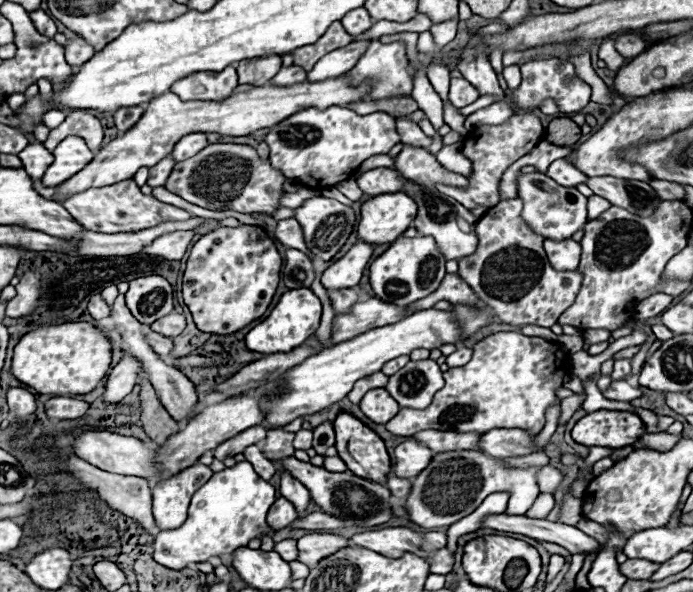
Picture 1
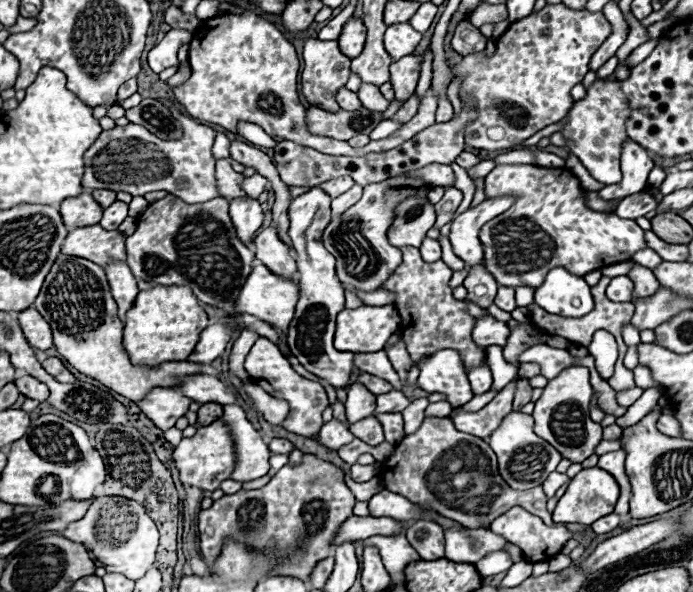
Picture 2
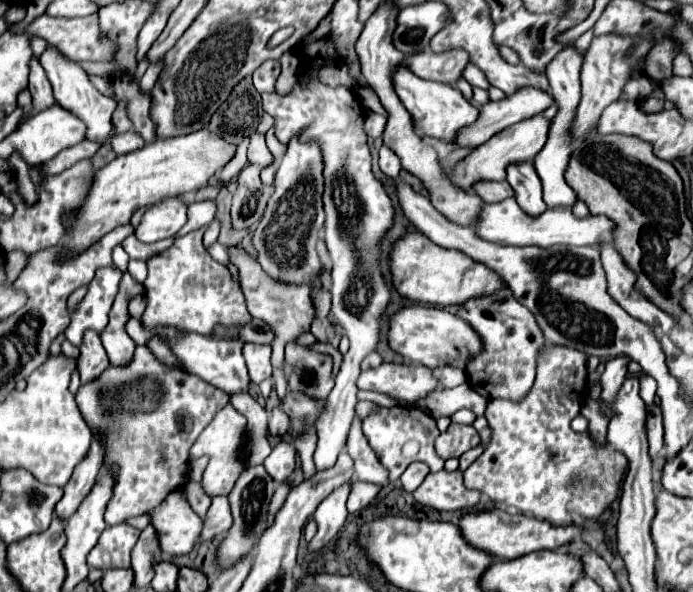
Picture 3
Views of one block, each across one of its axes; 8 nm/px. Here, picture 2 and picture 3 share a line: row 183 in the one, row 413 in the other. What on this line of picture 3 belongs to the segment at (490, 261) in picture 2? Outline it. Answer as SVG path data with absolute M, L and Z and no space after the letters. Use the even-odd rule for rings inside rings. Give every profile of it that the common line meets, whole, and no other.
M548 346L538 360L536 382L522 400L512 402L497 398L488 402L485 417L492 428L492 442L464 472L466 488L480 490L492 502L504 502L522 514L534 514L554 526L572 524L572 512L582 518L598 518L616 498L628 460L610 446L606 446L606 454L574 454L574 430L570 428L570 422L578 416L582 400L588 394L586 378L586 354L574 348Z

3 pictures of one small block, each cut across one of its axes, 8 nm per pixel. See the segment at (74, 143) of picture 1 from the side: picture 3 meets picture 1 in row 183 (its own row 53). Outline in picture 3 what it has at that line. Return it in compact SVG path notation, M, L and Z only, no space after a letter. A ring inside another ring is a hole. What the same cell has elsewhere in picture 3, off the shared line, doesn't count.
M50 44L46 46L44 54L40 56L40 64L42 68L46 70L48 74L48 80L52 84L52 90L54 90L54 98L56 102L62 106L62 108L68 108L70 112L74 112L80 120L86 122L88 126L88 132L86 132L86 138L88 140L98 140L98 142L106 142L108 134L110 134L110 128L112 128L112 112L116 108L116 100L114 98L108 98L104 96L102 92L98 92L94 88L94 84L90 82L90 76L88 72L72 62L72 60L66 60L60 52L56 52L56 48L50 48Z

